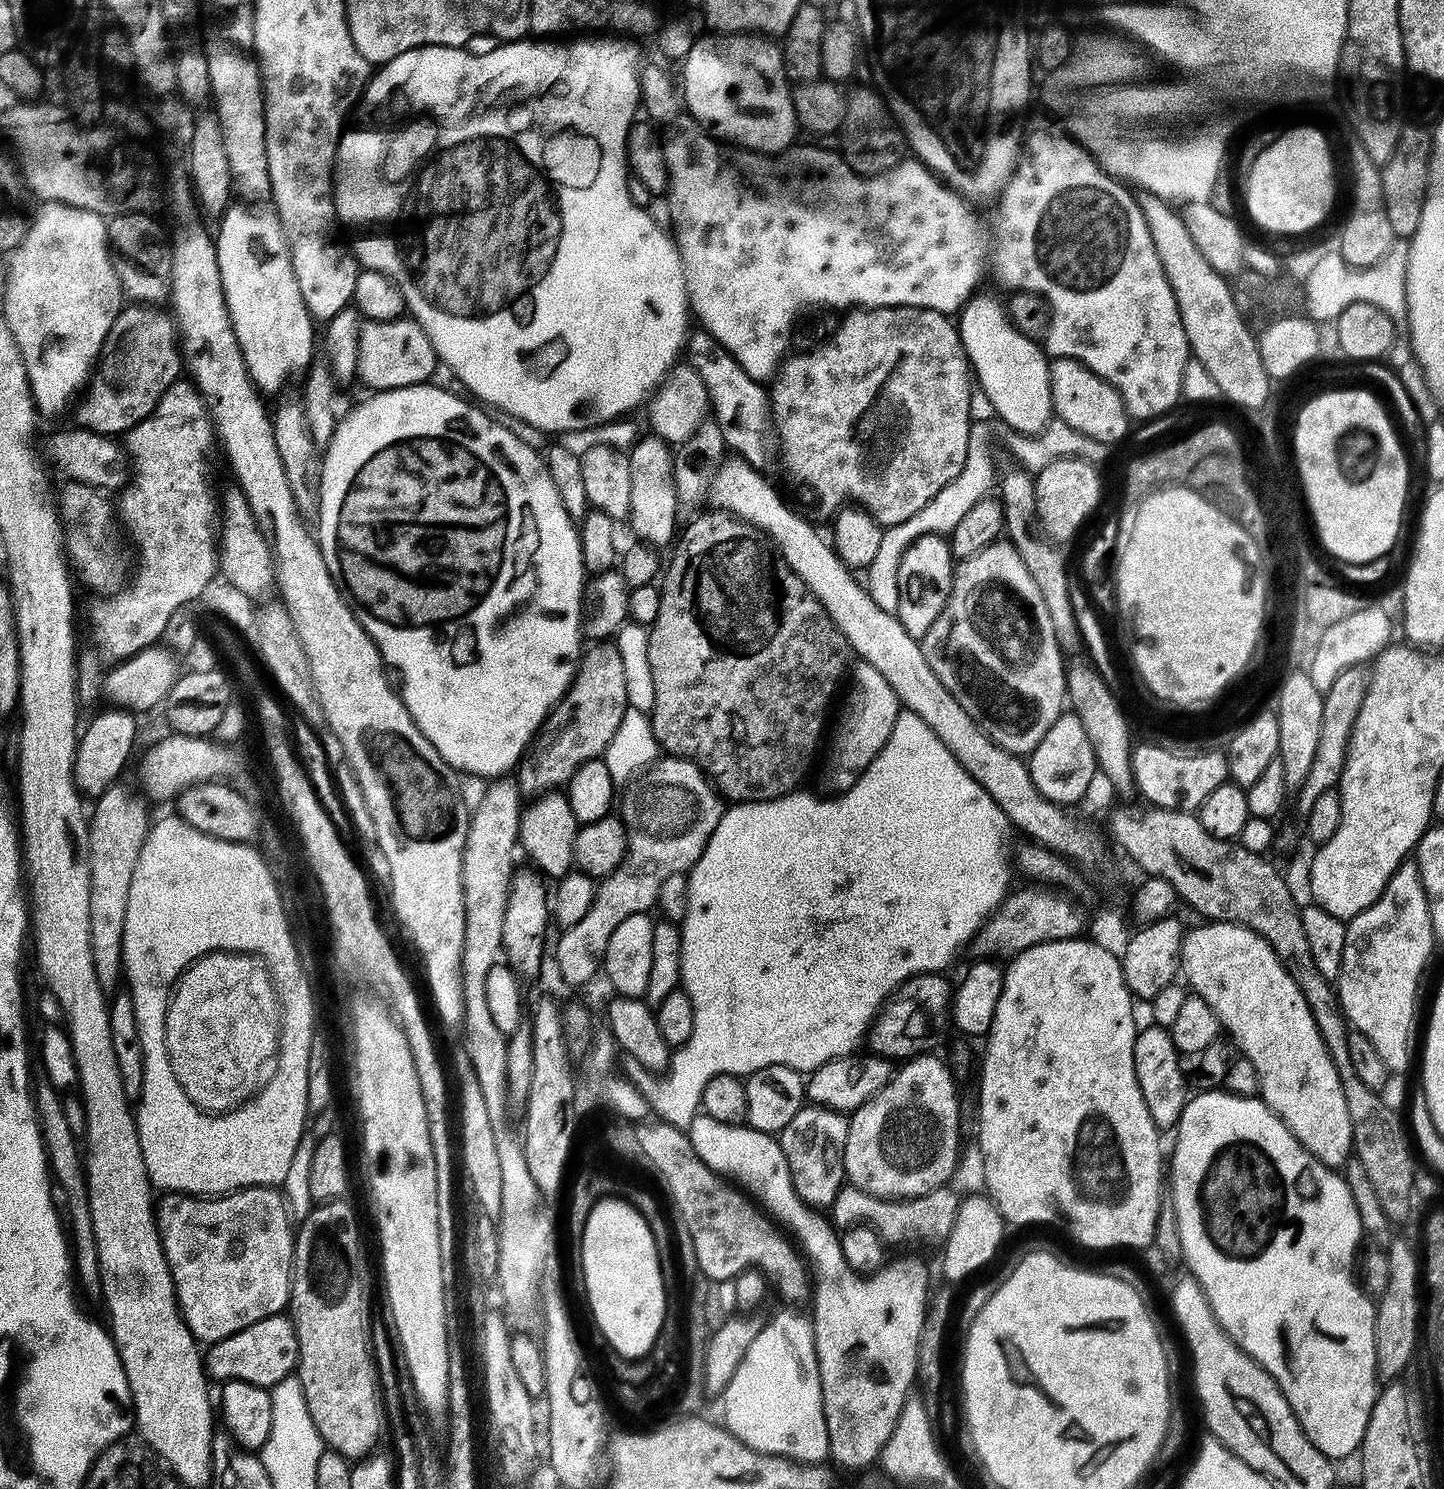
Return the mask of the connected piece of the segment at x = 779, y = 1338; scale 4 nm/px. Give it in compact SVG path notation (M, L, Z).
M780 1312L750 1342L722 1393L729 1432L747 1448L815 1464L828 1456L828 1431L816 1361L812 1321L807 1315Z

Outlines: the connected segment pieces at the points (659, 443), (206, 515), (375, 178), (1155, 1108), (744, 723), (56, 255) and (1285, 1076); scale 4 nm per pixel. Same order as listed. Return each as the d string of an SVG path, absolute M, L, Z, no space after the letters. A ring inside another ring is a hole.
M655 434L641 435L628 452L630 462L630 510L626 524L632 527L637 541L657 550L664 550L677 539L676 512L678 503L673 480L673 449Z
M181 378L175 380L170 386L170 390L166 392L164 397L160 399L158 406L149 414L142 422L138 422L138 426L134 426L126 433L126 451L130 457L130 468L134 475L131 477L130 483L119 493L120 504L118 500L118 512L124 515L124 520L130 527L136 528L132 532L132 536L136 539L136 544L140 547L140 569L131 577L130 586L125 587L119 592L113 592L105 595L92 608L92 636L96 639L96 644L100 647L100 652L109 662L121 662L134 656L142 651L155 645L161 639L166 630L166 624L170 619L170 614L177 610L178 606L190 599L198 599L205 590L207 584L211 580L217 579L218 576L218 500L212 497L212 484L208 481L208 455L212 452L212 440L214 444L214 423L212 421L212 413L208 410L200 389L192 383L191 379Z
M592 34L587 38L572 38L569 44L556 44L552 38L525 38L511 42L500 42L489 52L480 52L475 56L468 52L467 47L447 48L431 44L425 48L411 48L406 54L398 54L390 62L379 65L371 73L369 82L364 88L364 95L358 104L360 112L360 128L349 127L340 137L340 145L336 151L336 166L334 169L334 195L336 197L336 214L341 225L349 224L356 231L356 241L351 241L350 247L356 254L356 259L364 268L378 270L386 274L393 282L399 285L404 295L404 303L411 319L416 320L430 338L437 357L477 396L477 401L485 405L493 404L501 408L508 416L529 424L532 428L541 428L544 432L561 434L582 428L585 425L606 424L609 421L617 421L632 414L636 407L643 405L655 393L668 378L669 372L676 367L686 348L686 341L690 335L688 328L688 316L690 320L690 301L688 298L688 279L684 273L684 263L680 252L676 249L676 241L663 228L654 217L651 216L647 207L640 207L630 198L627 190L627 182L630 177L628 166L628 131L632 129L637 119L636 108L641 107L640 102L640 78L642 75L642 63L640 64L640 52L635 48L633 41L621 38L616 34ZM589 408L592 413L587 416L584 411Z
M1141 1027L1134 1042L1134 1074L1138 1078L1138 1090L1146 1098L1146 1110L1161 1130L1175 1129L1190 1099L1190 1085L1180 1069L1181 1053L1177 1052L1172 1033L1167 1027Z
M701 511L701 516L692 521L685 532L683 529L675 545L677 548L672 562L666 566L664 584L662 583L662 606L658 606L658 618L654 618L654 622L648 628L650 678L654 678L654 706L650 713L654 738L668 756L679 756L681 760L693 760L699 764L725 801L777 800L779 796L797 791L803 785L800 783L803 782L804 775L816 756L816 747L819 746L820 735L824 732L824 719L828 716L828 707L831 706L840 683L843 680L845 683L849 675L850 649L846 638L840 633L838 626L834 626L822 602L780 556L779 549L768 539L765 532L761 532L753 524L739 520L730 512L707 511Z
M48 202L43 207L32 224L30 220L22 242L10 254L8 289L4 292L2 304L10 334L14 334L14 342L24 359L32 395L41 413L60 412L81 395L104 351L110 326L114 326L114 318L118 318L122 307L122 289L112 265L105 217L69 204Z
M1204 922L1201 928L1187 933L1180 945L1182 976L1188 979L1187 987L1193 993L1206 998L1210 1010L1220 1019L1221 1029L1230 1037L1239 1055L1251 1062L1260 1083L1259 1099L1298 1138L1298 1142L1318 1162L1333 1170L1343 1169L1353 1155L1352 1123L1346 1094L1342 1094L1342 1082L1330 1054L1318 1034L1314 1014L1302 998L1302 990L1290 978L1282 966L1278 954L1254 930L1241 924Z

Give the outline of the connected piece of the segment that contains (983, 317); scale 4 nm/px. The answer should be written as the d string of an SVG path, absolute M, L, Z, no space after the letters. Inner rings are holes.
M977 294L960 309L958 313L960 337L964 343L964 352L968 355L968 363L979 389L983 390L993 403L997 417L1009 424L1013 433L1039 434L1049 421L1053 419L1052 391L1048 377L1049 357L1042 351L1041 345L1035 340L1026 338L1008 319L1008 309L992 296Z

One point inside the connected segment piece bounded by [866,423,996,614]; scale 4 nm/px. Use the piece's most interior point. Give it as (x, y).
(941, 515)

